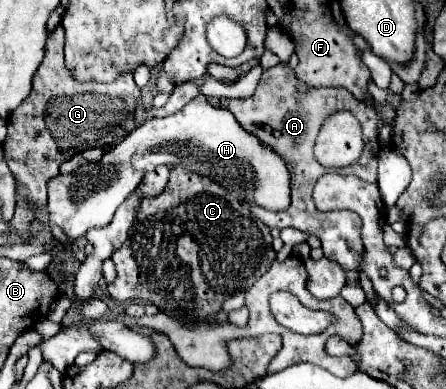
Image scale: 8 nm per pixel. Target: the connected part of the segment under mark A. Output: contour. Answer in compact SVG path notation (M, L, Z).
M280 63L278 67L272 67L268 71L262 73L260 81L258 81L258 89L254 95L246 97L246 99L220 99L220 107L230 109L234 113L234 117L240 121L240 125L246 127L248 133L256 135L262 143L266 143L268 147L272 147L274 151L278 151L282 155L282 159L286 161L290 175L292 175L292 205L282 213L274 213L274 211L264 211L262 207L250 205L250 211L262 219L262 223L266 223L268 227L276 227L276 229L286 229L286 227L294 227L300 229L308 235L316 235L322 241L322 251L328 259L334 259L340 263L342 269L358 269L360 259L362 259L362 243L360 243L360 217L352 211L318 211L316 205L312 203L312 189L314 183L320 175L324 175L328 169L322 167L314 155L312 155L312 147L314 147L314 139L322 127L322 123L346 109L350 113L354 113L362 125L362 139L364 139L364 151L360 155L360 159L356 163L352 163L350 167L342 167L338 169L338 173L346 173L346 175L356 175L364 181L376 181L376 145L378 143L378 125L380 125L380 117L376 107L368 107L362 101L358 101L350 91L346 89L326 89L326 87L310 87L310 93L302 95L296 91L296 83L292 73Z

